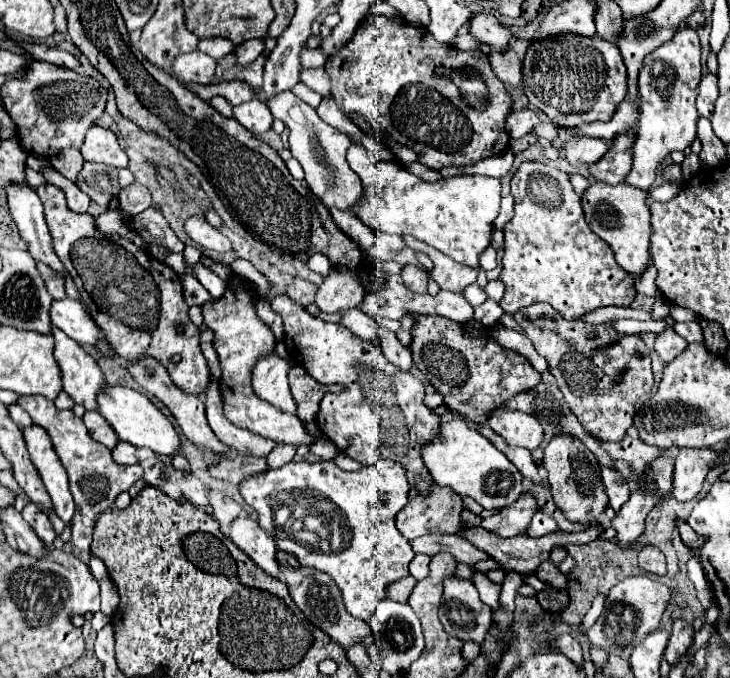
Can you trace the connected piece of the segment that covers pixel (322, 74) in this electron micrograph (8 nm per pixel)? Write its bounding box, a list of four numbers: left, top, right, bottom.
[300,67,330,97]

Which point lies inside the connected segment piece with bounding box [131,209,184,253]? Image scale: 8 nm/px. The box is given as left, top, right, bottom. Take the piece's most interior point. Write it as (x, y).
(150, 224)

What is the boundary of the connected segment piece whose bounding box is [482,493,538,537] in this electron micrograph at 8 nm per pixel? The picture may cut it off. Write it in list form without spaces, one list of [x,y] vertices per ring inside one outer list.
[[[522,493],[516,503],[510,507],[500,509],[496,515],[482,521],[482,527],[488,531],[498,533],[500,537],[512,537],[520,535],[528,529],[532,515],[538,511],[536,499],[530,493]]]

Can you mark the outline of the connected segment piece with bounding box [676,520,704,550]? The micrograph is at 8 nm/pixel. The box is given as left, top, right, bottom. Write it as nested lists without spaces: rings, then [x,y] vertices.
[[[676,520],[677,528],[680,531],[680,536],[685,545],[692,550],[699,549],[704,543],[704,537],[698,535],[692,528],[680,520]]]

